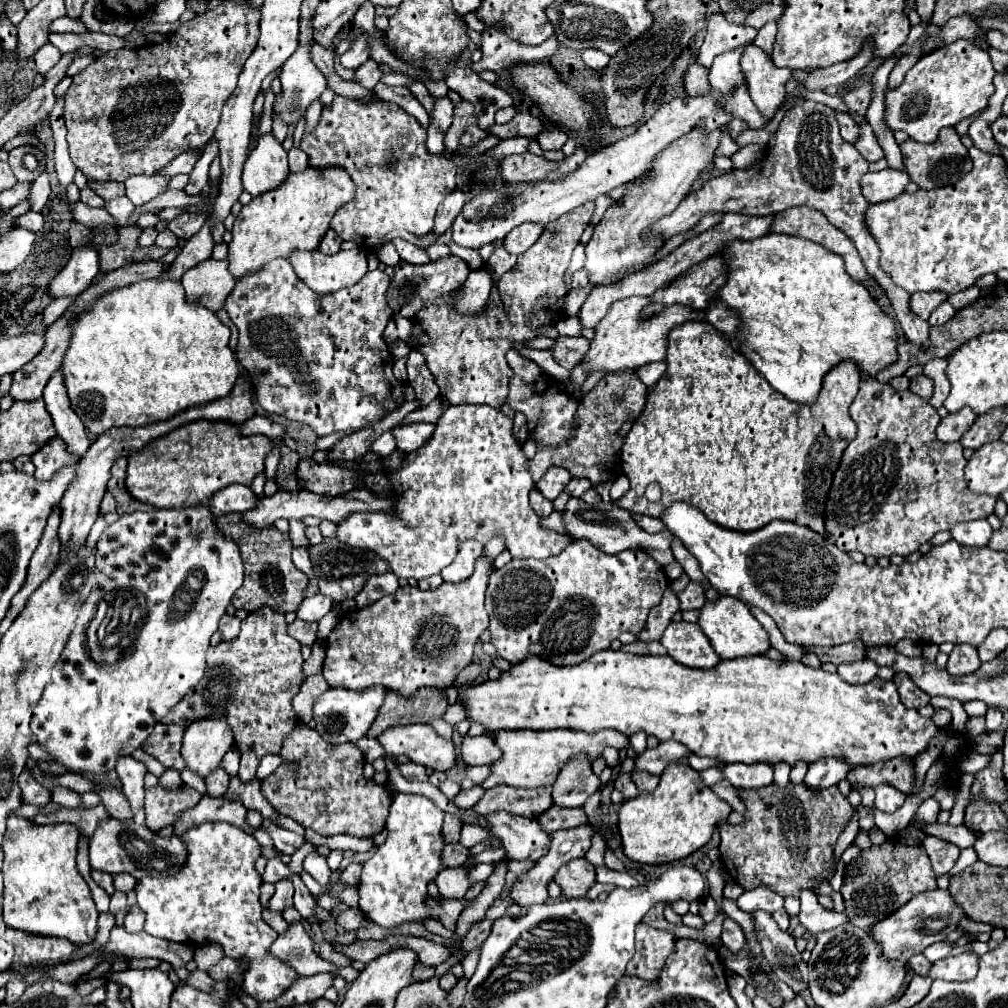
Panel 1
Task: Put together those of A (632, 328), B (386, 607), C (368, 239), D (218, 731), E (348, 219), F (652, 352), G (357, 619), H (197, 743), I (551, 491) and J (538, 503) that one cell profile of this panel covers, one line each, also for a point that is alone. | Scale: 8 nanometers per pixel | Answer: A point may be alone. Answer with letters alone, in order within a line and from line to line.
A F
B G
C E
D H
I
J

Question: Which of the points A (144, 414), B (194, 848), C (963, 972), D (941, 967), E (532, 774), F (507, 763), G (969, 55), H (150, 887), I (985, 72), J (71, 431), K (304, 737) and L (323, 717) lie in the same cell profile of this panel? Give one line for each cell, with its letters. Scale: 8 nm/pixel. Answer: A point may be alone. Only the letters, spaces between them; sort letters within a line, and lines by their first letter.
A
B H
C D
E F
G I
J
K
L

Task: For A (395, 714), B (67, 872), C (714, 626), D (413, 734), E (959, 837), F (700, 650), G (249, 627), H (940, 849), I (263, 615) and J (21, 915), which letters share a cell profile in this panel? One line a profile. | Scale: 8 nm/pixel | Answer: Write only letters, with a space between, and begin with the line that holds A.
A
B J
C
D
E
F
G I
H

